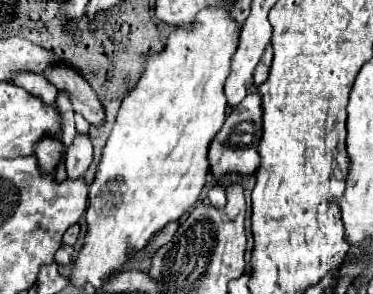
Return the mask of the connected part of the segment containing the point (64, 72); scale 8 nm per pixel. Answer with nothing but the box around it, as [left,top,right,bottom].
[44,66,104,126]

